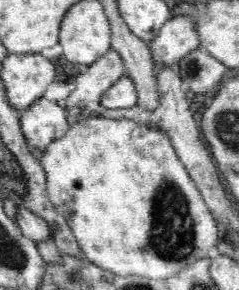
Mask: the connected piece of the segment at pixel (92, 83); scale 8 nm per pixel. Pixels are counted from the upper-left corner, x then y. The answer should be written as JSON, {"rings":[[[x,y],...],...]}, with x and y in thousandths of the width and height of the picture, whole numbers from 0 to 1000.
{"rings":[[[469,159],[423,200],[368,224],[356,248],[314,252],[318,297],[280,338],[280,366],[360,386],[372,348],[414,348],[423,328],[523,259],[531,245],[506,183]]]}

